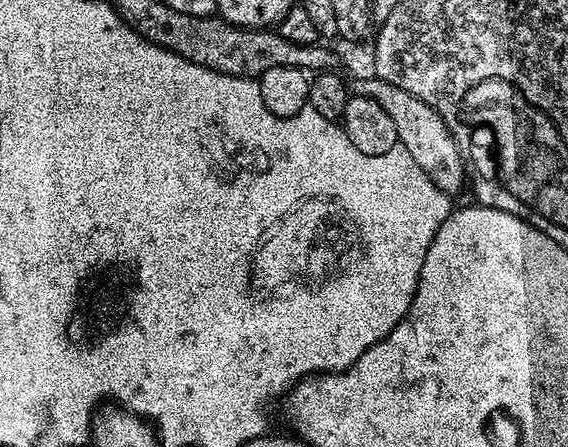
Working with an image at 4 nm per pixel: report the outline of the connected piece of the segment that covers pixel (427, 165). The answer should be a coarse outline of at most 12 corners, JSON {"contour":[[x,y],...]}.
{"contour":[[388,82],[362,84],[440,191],[468,180],[444,118]]}

